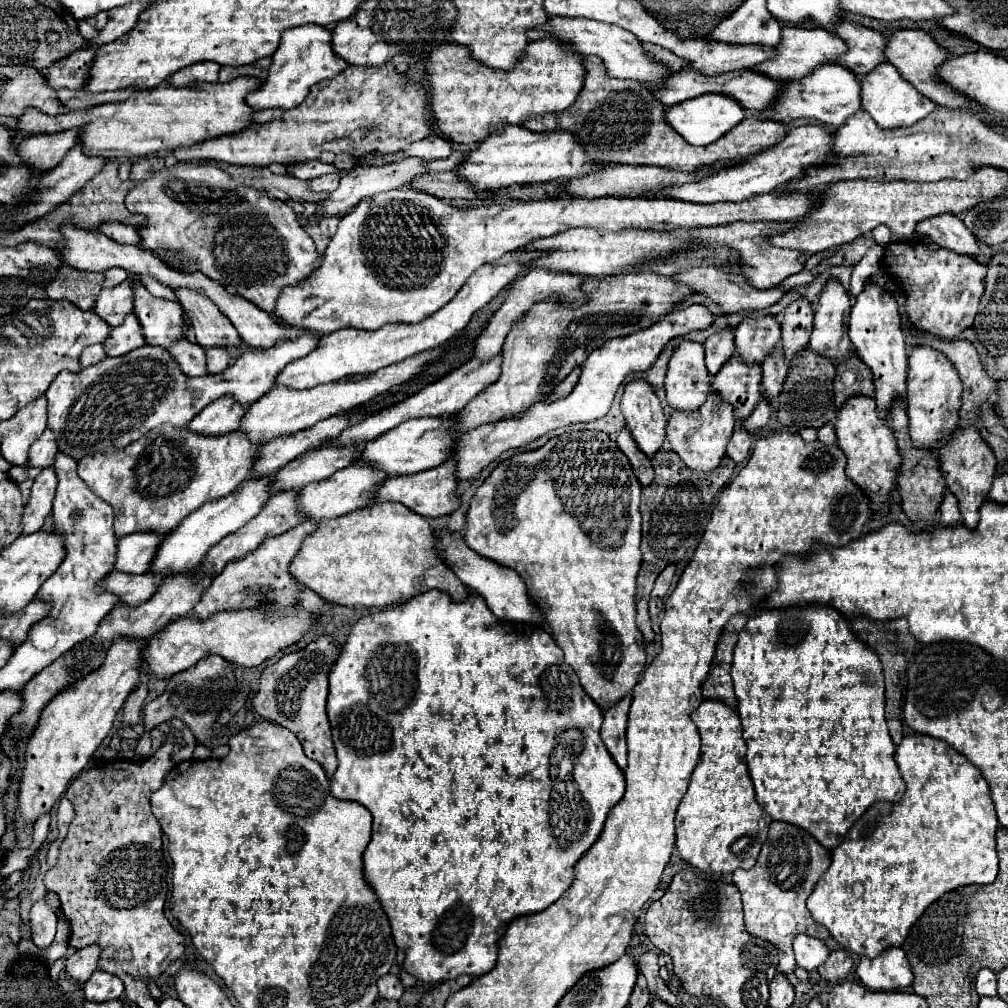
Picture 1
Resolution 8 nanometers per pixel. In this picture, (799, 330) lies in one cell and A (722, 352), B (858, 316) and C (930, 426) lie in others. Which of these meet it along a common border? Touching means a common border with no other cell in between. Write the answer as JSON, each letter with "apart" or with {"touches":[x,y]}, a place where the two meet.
{"A":"apart","B":"apart","C":"apart"}

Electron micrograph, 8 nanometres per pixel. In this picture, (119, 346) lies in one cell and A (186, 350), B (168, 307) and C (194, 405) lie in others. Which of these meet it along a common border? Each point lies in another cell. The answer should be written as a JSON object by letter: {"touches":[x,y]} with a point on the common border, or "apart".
{"A":"apart","B":{"touches":[141,327]},"C":{"touches":[127,353]}}

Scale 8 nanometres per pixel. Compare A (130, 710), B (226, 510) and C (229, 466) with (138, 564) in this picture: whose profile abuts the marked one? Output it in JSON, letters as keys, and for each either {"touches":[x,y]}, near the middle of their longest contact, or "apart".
{"A":"apart","B":{"touches":[154,553]},"C":{"touches":[141,532]}}

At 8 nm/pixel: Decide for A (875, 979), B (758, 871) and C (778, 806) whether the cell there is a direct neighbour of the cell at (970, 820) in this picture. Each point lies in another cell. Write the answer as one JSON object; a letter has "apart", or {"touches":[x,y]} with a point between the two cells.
{"A":{"touches":[880,952]},"B":{"touches":[810,895]},"C":{"touches":[880,802]}}

